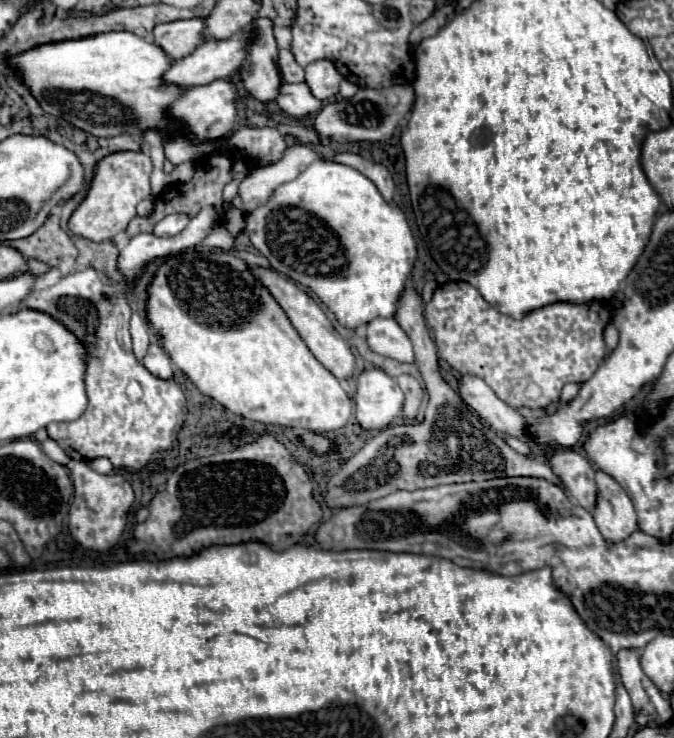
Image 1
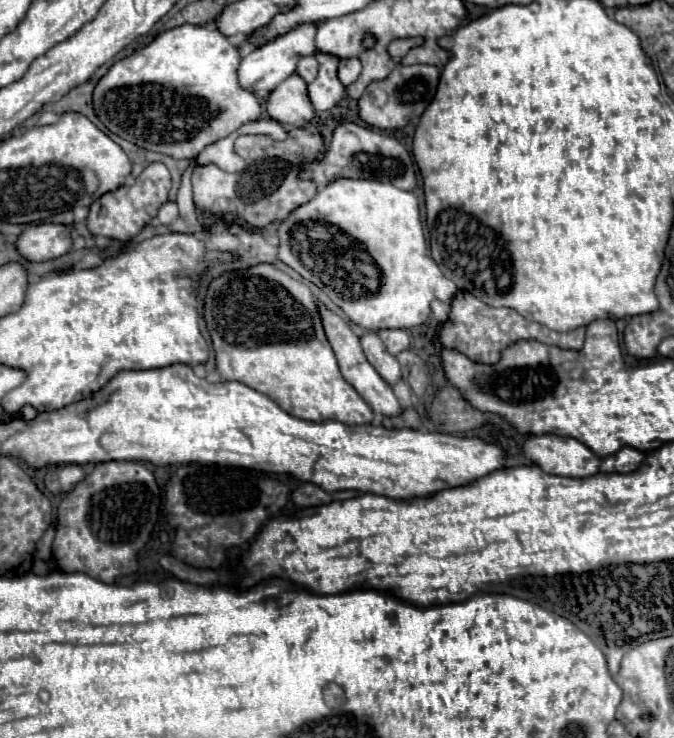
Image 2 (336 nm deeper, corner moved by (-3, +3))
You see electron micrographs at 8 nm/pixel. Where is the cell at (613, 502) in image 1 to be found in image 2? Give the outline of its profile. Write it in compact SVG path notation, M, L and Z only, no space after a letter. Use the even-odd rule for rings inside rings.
M621 448L619 452L601 460L601 472L605 472L605 474L609 474L609 472L627 474L627 472L637 470L637 466L641 464L643 458L645 458L645 454L635 450L635 448Z

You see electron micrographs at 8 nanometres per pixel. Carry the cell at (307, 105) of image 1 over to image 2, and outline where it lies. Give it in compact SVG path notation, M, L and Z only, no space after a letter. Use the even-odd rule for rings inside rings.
M315 54L319 62L317 78L307 86L309 100L315 110L329 110L333 108L345 94L345 86L337 78L339 58L329 54Z

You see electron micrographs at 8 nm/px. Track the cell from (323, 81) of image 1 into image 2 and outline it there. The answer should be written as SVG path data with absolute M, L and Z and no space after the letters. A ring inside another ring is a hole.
M347 58L347 60L341 60L341 66L339 66L339 80L343 86L349 86L357 80L357 76L361 74L361 62L357 58Z

